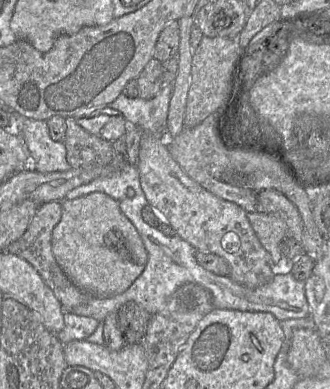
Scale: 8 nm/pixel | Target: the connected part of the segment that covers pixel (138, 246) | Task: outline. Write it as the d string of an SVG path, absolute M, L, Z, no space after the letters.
M102 192L62 201L62 215L52 233L54 257L72 283L96 298L126 291L146 267L148 253L118 202Z

